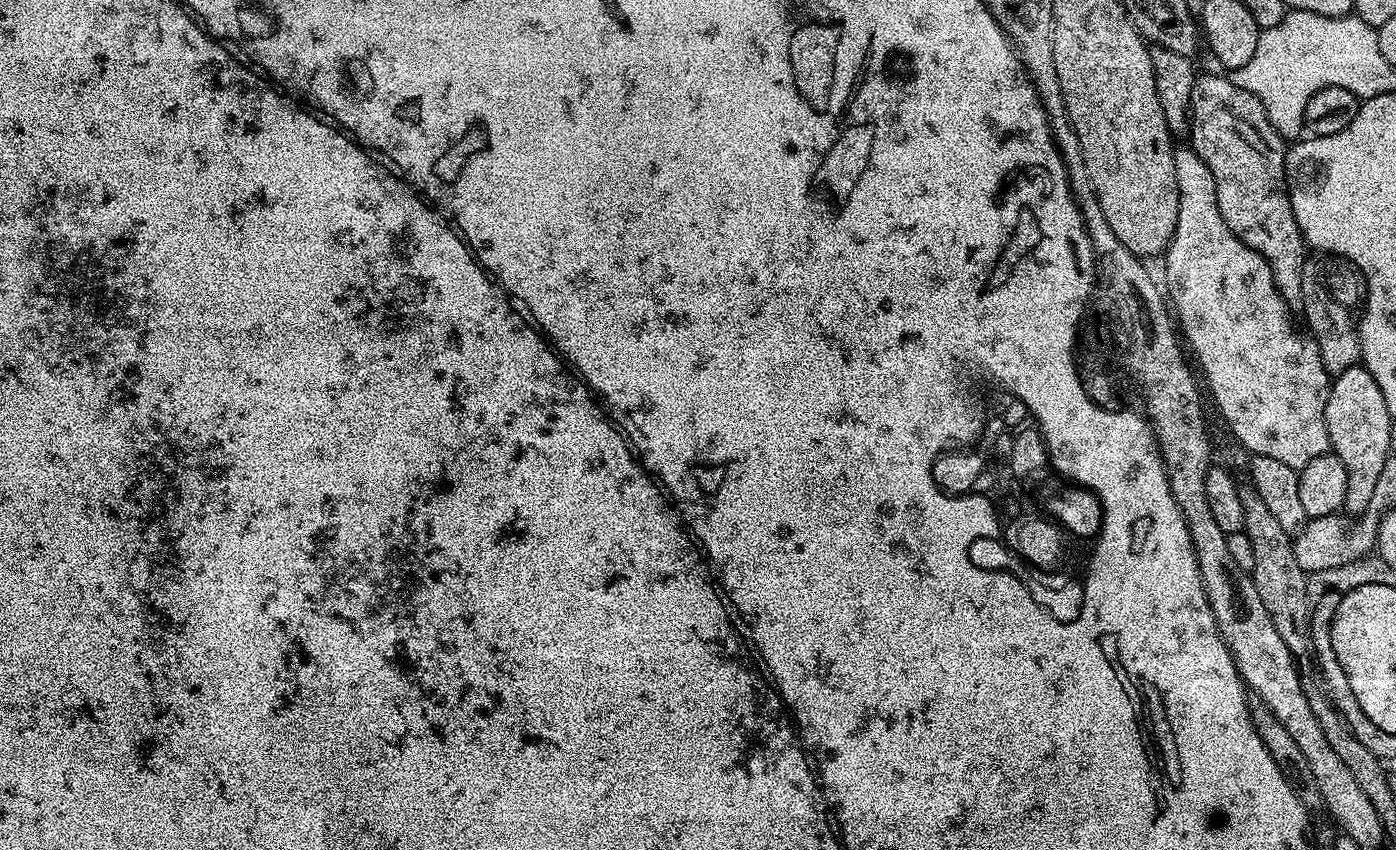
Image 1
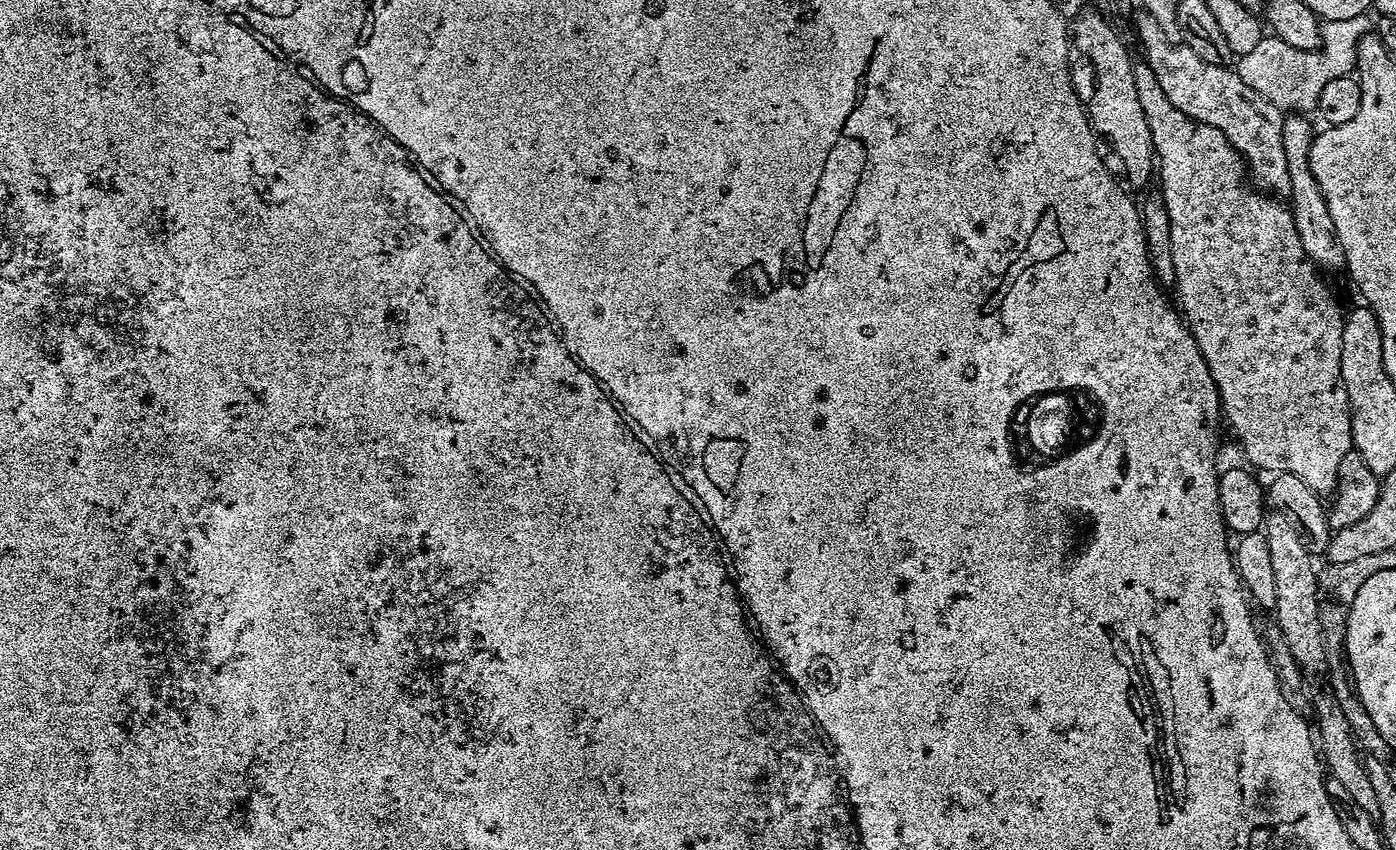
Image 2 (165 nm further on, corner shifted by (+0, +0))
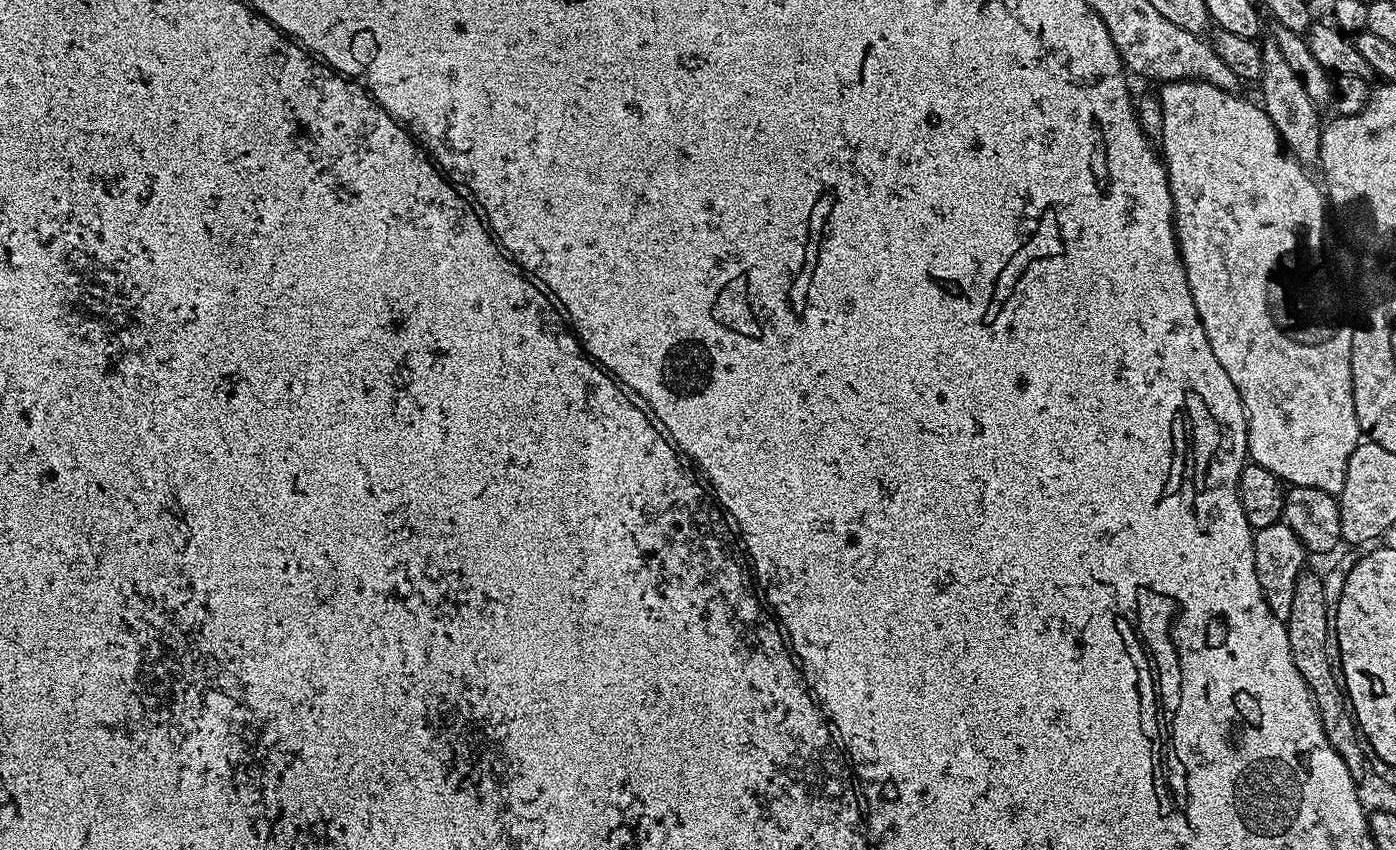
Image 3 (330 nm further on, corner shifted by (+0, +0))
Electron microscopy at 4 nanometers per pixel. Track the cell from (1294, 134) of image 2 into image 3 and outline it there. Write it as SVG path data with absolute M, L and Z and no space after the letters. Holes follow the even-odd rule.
M1275 39L1263 41L1260 53L1264 69L1258 87L1264 95L1264 100L1262 99L1264 113L1274 124L1274 130L1278 130L1280 142L1291 156L1304 166L1315 165L1320 159L1321 113L1314 106L1314 102L1310 102L1310 97L1307 96L1298 74L1294 74L1294 70L1290 70L1290 66L1286 63L1286 58L1282 58L1282 50L1278 50Z

